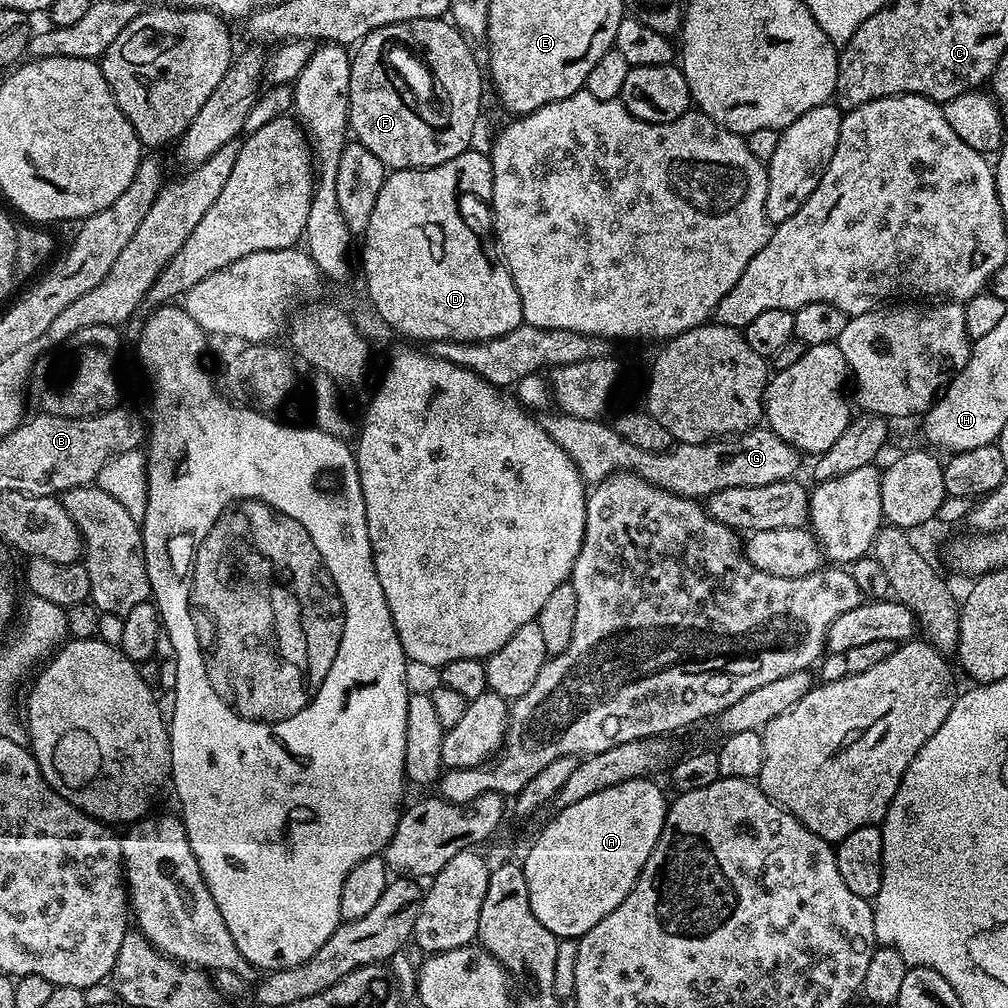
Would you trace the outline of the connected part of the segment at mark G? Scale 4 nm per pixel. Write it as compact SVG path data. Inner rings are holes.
M563 414L543 417L542 423L546 434L570 454L574 466L580 472L589 485L595 486L601 480L612 475L613 472L633 471L643 480L649 480L654 486L658 486L667 492L673 492L679 496L691 496L693 498L707 498L716 491L727 490L731 487L758 487L766 486L767 483L782 482L793 479L800 468L801 453L794 446L790 446L778 434L774 434L767 426L751 428L749 432L742 432L727 438L709 440L706 444L682 444L677 443L675 447L667 452L647 452L638 450L638 446L630 446L630 442L622 439L603 419L587 420L586 418L574 418Z

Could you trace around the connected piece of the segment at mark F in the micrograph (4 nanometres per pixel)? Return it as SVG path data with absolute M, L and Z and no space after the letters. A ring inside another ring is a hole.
M437 18L435 20L407 20L406 22L398 22L397 24L391 24L390 26L382 26L378 30L374 30L373 32L371 32L365 40L361 40L359 44L355 45L354 51L351 53L352 65L350 66L350 106L348 107L348 126L349 126L351 135L355 137L355 139L358 141L359 144L361 144L362 146L366 146L366 150L370 150L370 154L374 154L376 157L378 157L380 161L384 163L385 169L395 170L397 168L433 168L434 166L438 166L442 162L450 162L450 158L458 158L459 156L464 156L465 153L467 153L466 150L468 148L468 143L471 142L472 135L474 135L476 132L476 123L478 123L480 120L480 103L482 103L484 100L484 84L486 88L486 76L485 76L485 73L482 71L481 61L480 61L480 64L478 61L476 61L476 56L474 53L472 53L471 47L473 48L473 45L469 43L464 33L457 30L455 24L449 22L447 19L444 19L444 18ZM390 36L396 36L396 44L400 44L400 48L406 48L406 42L410 42L410 38L412 38L412 44L414 44L414 40L416 40L416 46L418 46L418 42L420 42L420 44L424 44L424 46L428 46L428 50L430 50L430 62L432 62L432 68L434 68L434 72L438 74L438 80L440 80L440 82L442 82L442 86L444 86L444 88L448 90L448 96L450 96L450 98L452 98L452 102L454 102L454 110L452 110L452 112L456 112L456 114L452 114L452 116L450 116L450 124L452 124L452 128L446 128L446 130L440 130L440 132L436 132L436 136L434 136L434 132L430 132L430 130L428 130L428 128L426 128L424 124L418 124L418 120L412 120L412 118L408 118L408 110L406 110L406 108L402 106L402 102L400 102L400 100L396 98L396 94L392 94L392 92L388 90L388 80L386 80L386 76L384 76L384 66L386 66L386 64L384 64L384 62L378 62L378 58L380 58L380 52L382 52L382 48L380 48L380 44L382 44L384 40L386 40L386 42L390 44Z

